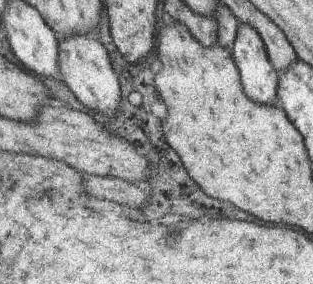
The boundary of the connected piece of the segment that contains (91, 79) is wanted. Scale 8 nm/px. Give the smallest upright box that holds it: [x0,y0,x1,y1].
[60,34,121,113]

